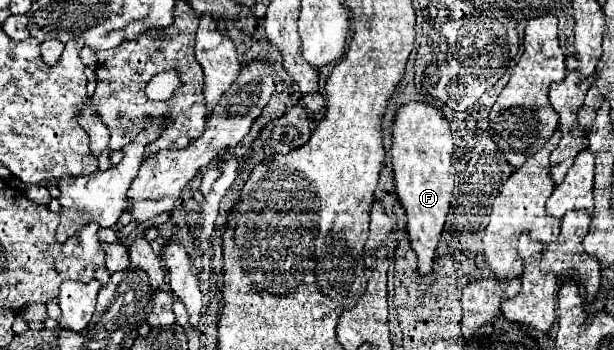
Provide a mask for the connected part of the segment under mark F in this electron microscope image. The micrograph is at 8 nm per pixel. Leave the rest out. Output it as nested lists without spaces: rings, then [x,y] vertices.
[[[408,103],[398,109],[394,127],[394,145],[392,145],[392,165],[396,179],[396,195],[408,217],[408,235],[410,247],[418,257],[418,273],[424,277],[432,271],[434,251],[438,247],[446,215],[454,197],[454,137],[450,123],[444,119],[442,111],[424,105]]]

